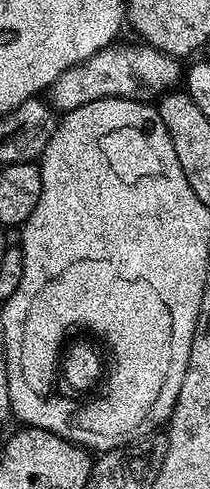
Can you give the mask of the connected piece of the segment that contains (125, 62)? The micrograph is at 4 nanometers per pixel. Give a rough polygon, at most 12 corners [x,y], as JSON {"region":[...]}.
{"region":[[109,44],[66,69],[50,104],[155,99],[180,84],[176,58]]}

